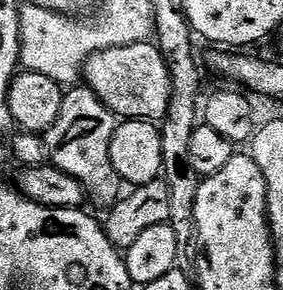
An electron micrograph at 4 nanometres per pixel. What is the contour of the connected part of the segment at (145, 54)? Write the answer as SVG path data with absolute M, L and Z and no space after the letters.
M153 42L124 45L92 53L84 68L84 83L119 120L161 121L170 99L170 75L161 51Z

